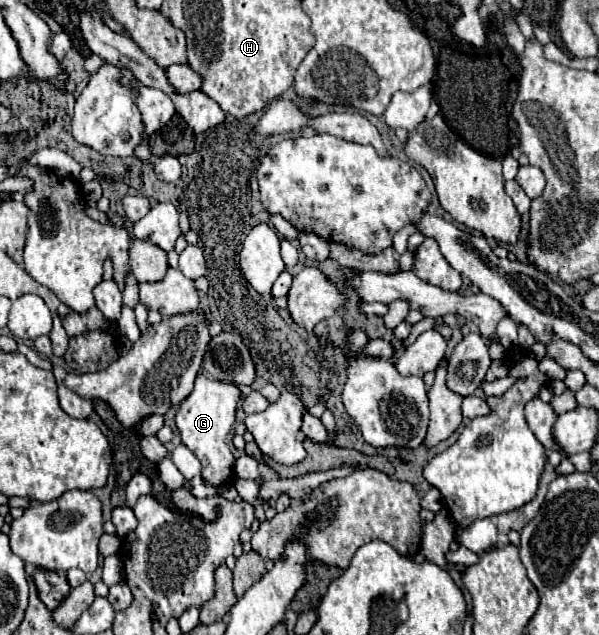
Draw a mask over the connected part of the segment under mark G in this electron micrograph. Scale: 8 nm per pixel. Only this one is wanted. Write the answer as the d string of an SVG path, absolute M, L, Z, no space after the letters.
M200 373L196 377L194 391L180 403L176 413L176 425L182 435L182 443L198 457L202 465L202 479L212 487L228 485L234 481L232 467L236 463L236 457L230 451L230 447L224 443L224 439L234 425L234 415L240 399L242 393L234 383L212 381Z

